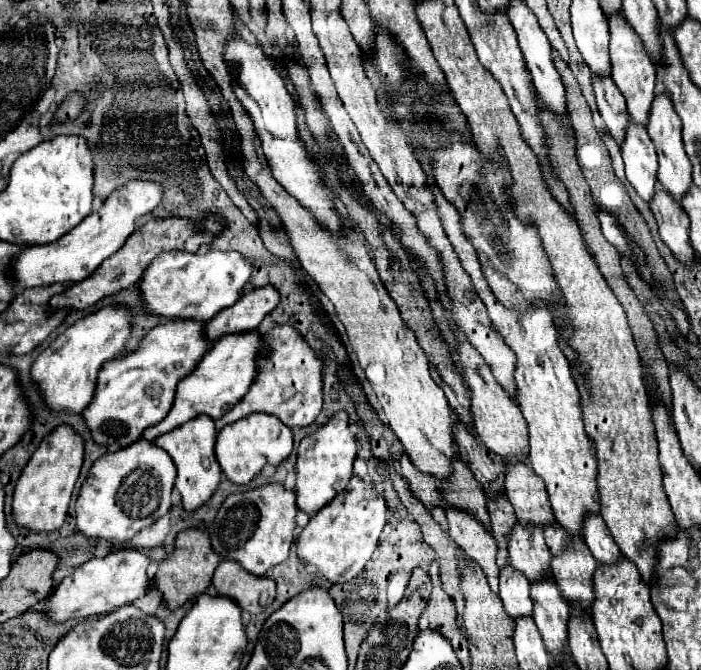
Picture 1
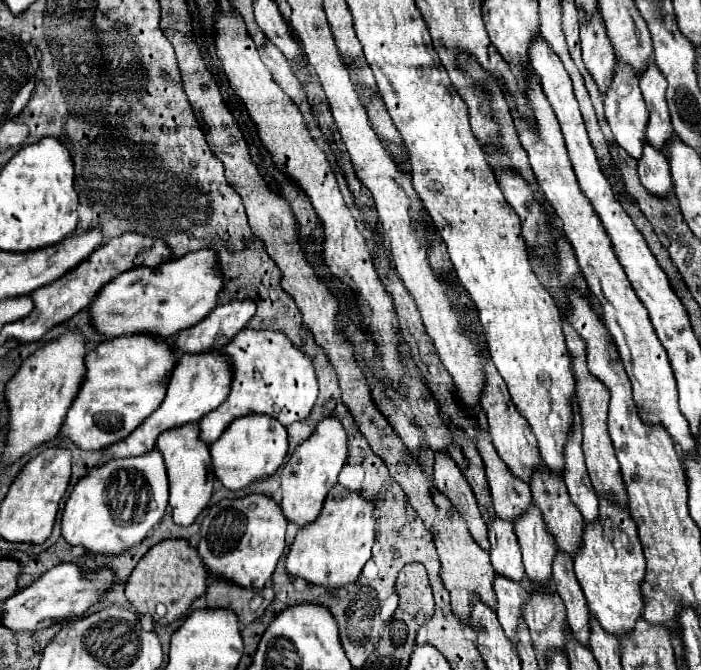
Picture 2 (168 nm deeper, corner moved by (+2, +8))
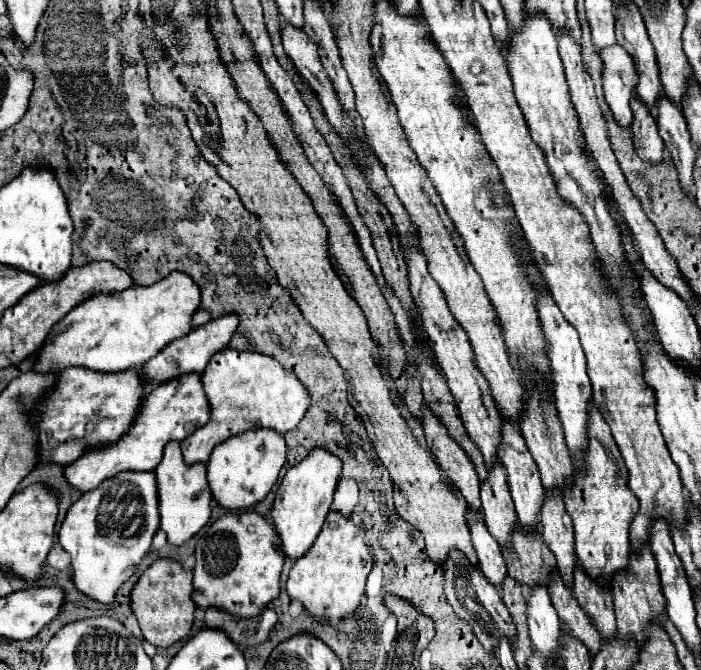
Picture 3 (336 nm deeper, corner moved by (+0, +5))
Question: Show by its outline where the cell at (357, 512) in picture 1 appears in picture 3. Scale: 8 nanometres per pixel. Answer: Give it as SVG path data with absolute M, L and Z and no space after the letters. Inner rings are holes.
M329 511L327 523L319 533L319 539L311 545L311 551L297 559L289 571L287 593L291 599L303 603L303 607L323 619L343 619L353 615L359 607L359 599L365 593L365 579L373 567L371 547L363 541L365 529L351 517L339 511Z

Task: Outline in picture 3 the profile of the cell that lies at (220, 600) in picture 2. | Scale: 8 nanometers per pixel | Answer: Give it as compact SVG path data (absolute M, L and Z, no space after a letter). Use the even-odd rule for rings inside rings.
M209 607L205 611L205 623L207 627L221 627L227 631L227 635L233 639L233 643L241 647L253 647L263 643L269 637L269 631L273 629L277 621L277 615L271 607L263 609L259 617L243 619L235 617L227 611L221 611L217 607Z

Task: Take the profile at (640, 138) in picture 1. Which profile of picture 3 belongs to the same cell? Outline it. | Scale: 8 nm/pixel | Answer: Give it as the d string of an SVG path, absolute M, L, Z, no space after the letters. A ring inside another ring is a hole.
M613 45L599 53L603 59L603 93L619 127L631 127L631 99L637 91L637 71L631 55L621 45Z

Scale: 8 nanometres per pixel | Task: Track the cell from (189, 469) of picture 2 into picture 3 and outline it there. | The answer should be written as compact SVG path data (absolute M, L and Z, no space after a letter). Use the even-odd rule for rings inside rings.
M167 443L163 449L163 459L155 469L159 487L159 509L161 509L161 529L167 533L169 543L183 545L189 541L211 517L211 489L207 485L203 463L183 463L181 443Z

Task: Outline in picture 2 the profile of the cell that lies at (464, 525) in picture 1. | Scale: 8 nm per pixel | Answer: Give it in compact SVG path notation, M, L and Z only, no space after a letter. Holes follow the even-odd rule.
M437 452L435 454L435 474L433 474L437 488L441 488L441 492L445 492L453 504L459 508L461 516L465 518L471 536L475 538L475 542L489 550L489 540L487 540L487 524L477 508L477 500L473 496L473 490L469 486L469 482L465 480L465 476L461 474L461 470L457 468L455 460L447 454L447 452Z

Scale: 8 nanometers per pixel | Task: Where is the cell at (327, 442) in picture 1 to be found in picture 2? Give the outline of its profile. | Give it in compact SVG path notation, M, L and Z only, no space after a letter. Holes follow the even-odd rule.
M333 416L323 418L317 424L311 438L291 454L291 458L281 470L281 488L283 488L281 510L289 522L297 524L299 528L305 528L317 520L329 490L337 484L337 474L341 472L345 460L347 460L347 434L343 426Z

